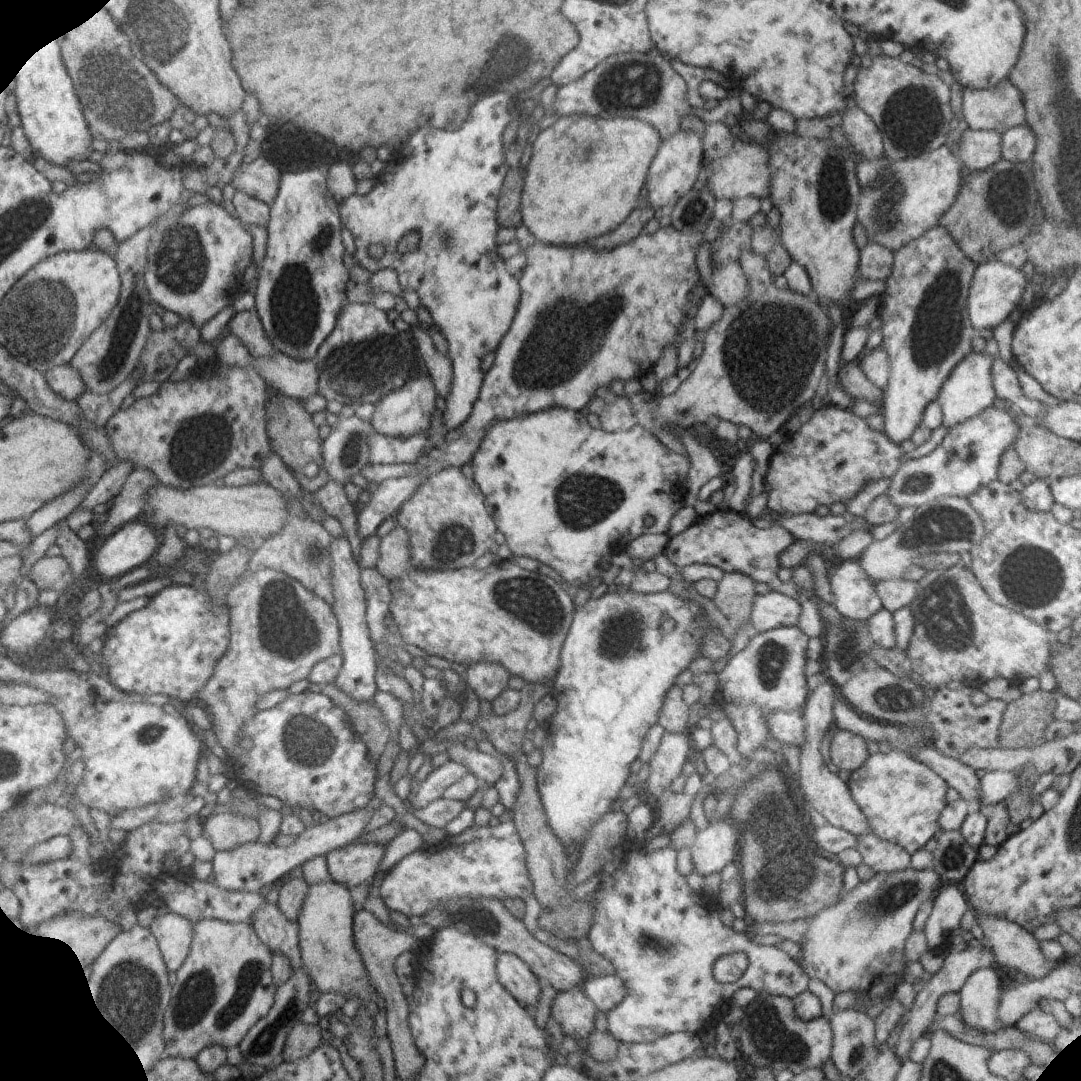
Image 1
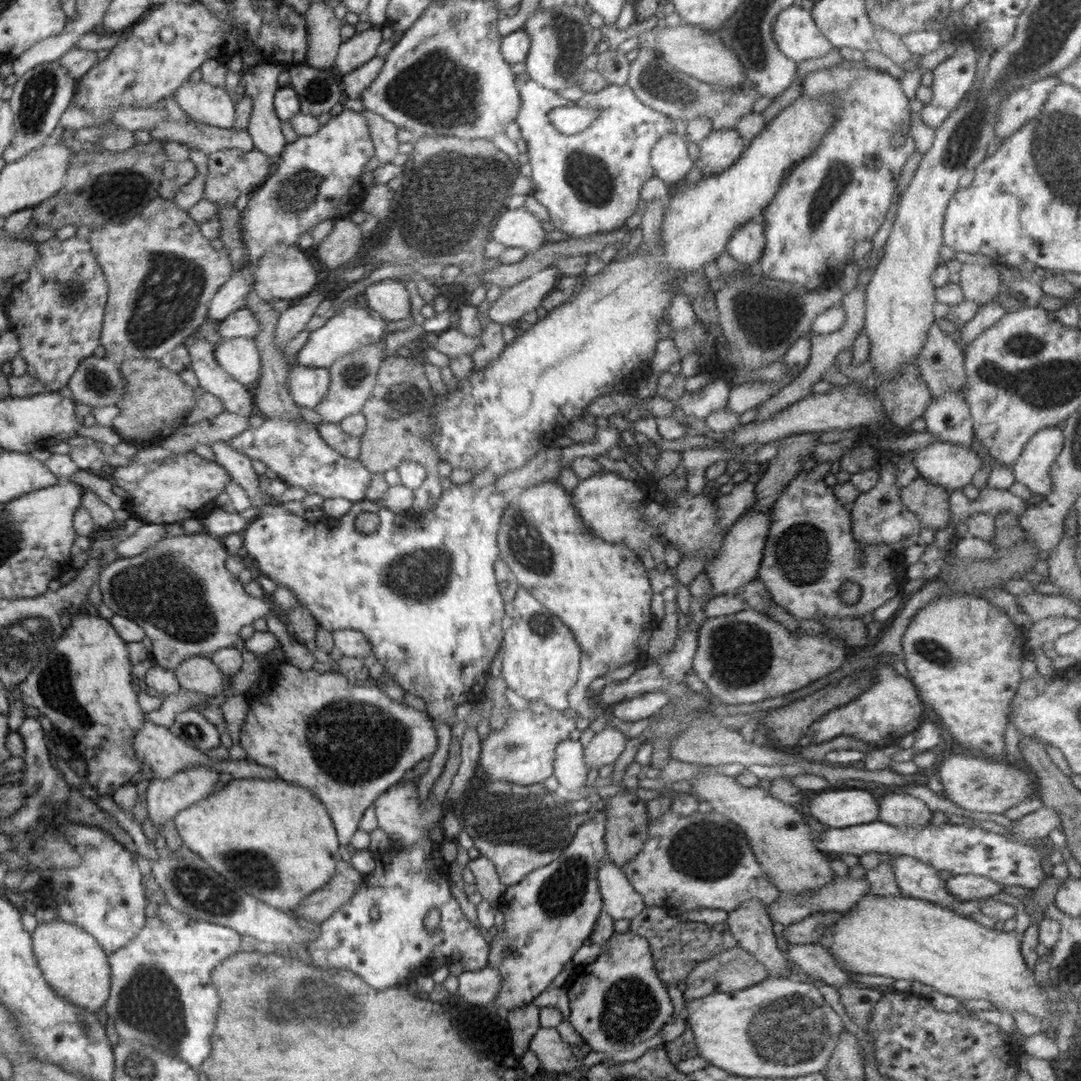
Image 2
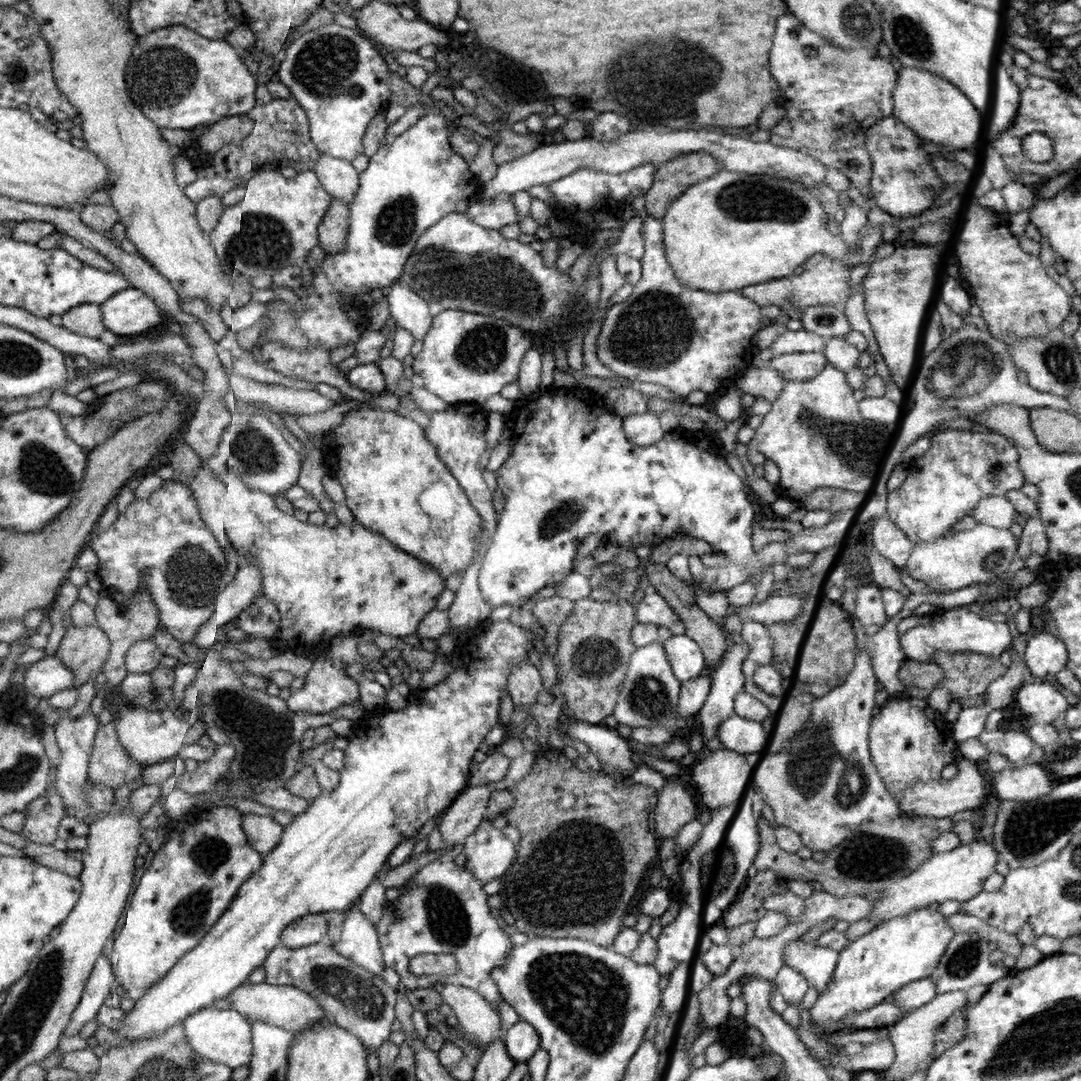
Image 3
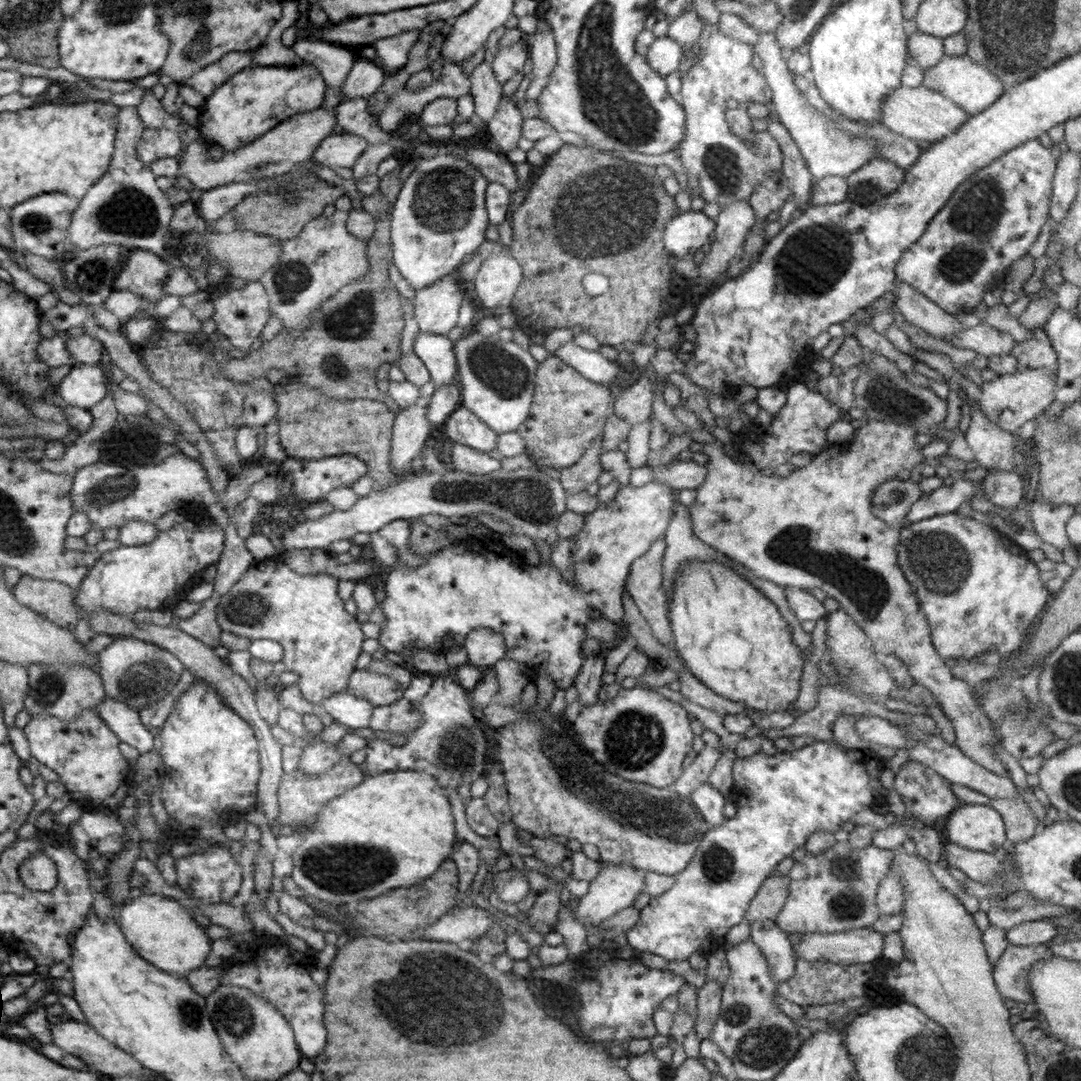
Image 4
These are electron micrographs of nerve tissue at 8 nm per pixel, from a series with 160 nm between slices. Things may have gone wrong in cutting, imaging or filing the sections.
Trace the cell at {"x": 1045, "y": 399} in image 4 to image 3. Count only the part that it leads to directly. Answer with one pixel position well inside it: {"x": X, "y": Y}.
{"x": 150, "y": 736}

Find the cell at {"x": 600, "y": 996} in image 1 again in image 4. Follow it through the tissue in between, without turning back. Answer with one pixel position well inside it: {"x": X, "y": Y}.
{"x": 828, "y": 151}

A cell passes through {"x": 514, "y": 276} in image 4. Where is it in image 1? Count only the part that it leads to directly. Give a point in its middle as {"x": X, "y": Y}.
{"x": 848, "y": 750}

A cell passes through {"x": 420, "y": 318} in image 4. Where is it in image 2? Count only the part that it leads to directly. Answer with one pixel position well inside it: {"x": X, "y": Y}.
{"x": 286, "y": 274}

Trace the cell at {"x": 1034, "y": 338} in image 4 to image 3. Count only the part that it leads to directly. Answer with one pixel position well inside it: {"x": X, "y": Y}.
{"x": 108, "y": 765}

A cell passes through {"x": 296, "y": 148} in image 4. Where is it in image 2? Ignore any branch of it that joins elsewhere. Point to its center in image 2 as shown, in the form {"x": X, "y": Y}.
{"x": 44, "y": 172}

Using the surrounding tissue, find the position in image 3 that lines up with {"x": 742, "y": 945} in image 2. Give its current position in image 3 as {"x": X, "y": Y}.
{"x": 214, "y": 158}

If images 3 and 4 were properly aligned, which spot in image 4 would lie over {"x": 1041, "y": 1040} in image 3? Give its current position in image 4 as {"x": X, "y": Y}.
{"x": 134, "y": 1}

